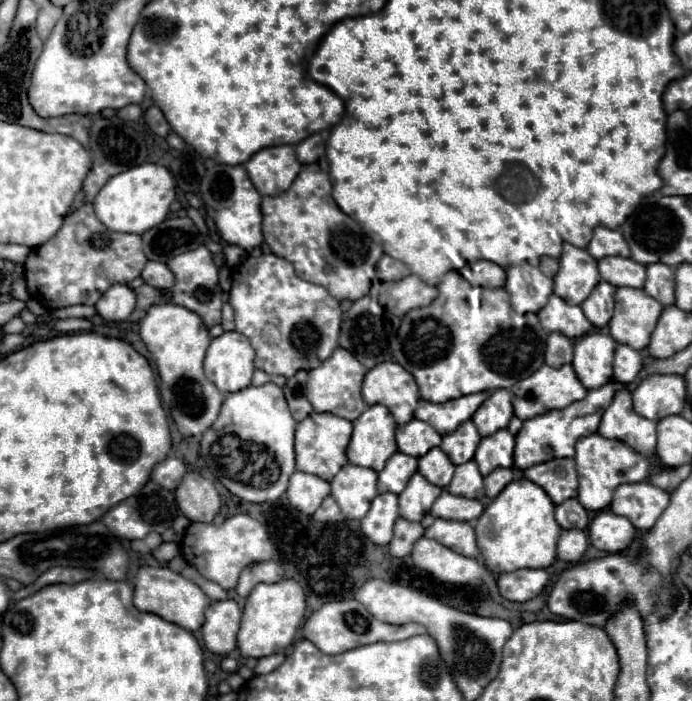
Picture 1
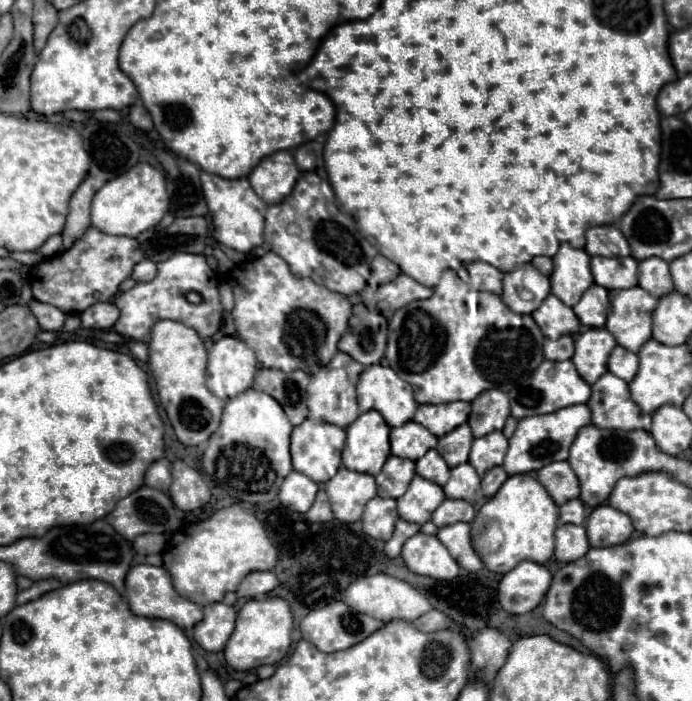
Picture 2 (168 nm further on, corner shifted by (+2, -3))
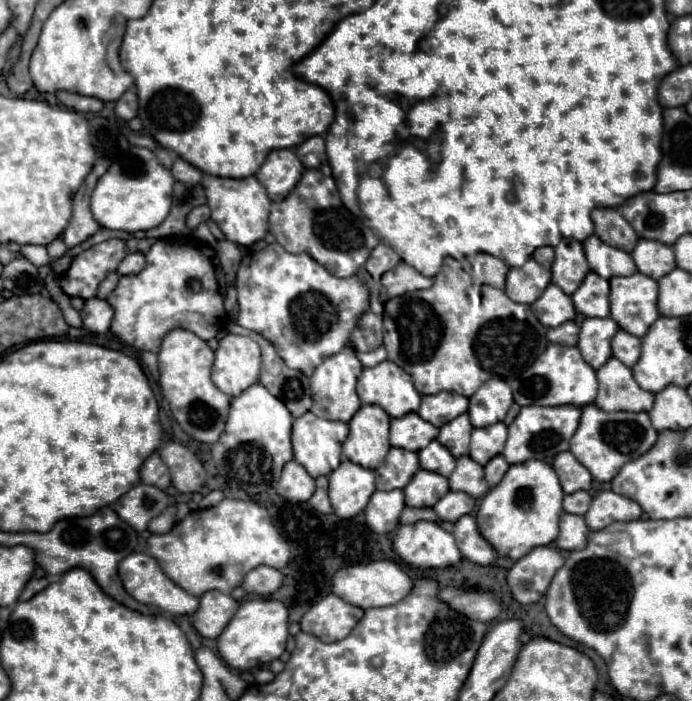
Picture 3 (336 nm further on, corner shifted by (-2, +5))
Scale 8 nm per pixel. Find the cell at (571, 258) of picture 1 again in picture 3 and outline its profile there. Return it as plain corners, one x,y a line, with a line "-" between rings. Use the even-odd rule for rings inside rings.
563,238
555,246
551,274
553,274
551,282
561,290
565,290
565,294
573,294
581,286
581,282
589,274
589,264
579,240

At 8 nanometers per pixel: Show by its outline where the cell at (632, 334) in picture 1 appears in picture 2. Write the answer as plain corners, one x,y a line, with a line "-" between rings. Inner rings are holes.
641,286
611,292
611,310
605,328
615,336
617,344
637,352
651,338
651,312
657,306
653,298

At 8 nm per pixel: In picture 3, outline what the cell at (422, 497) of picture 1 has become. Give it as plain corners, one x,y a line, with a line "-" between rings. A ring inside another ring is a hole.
419,470
411,482
403,488
405,492
405,504
411,508
431,508
439,498
443,498
449,492
447,478
429,472
429,470

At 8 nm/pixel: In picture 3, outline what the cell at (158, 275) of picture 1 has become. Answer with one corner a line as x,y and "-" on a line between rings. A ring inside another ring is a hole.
133,252
133,254
129,254
123,262
121,262
121,266
117,268
117,274
119,276
129,276
129,274
139,274
143,268
145,268
145,254
141,254
141,252

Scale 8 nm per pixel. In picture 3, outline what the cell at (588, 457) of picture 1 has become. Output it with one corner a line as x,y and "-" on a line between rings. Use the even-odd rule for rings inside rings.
589,404
583,408
579,428
571,438
571,452
591,472
595,482
611,482
625,462
643,456
655,446
655,442
657,430
653,430
647,412
603,412
597,410
597,406

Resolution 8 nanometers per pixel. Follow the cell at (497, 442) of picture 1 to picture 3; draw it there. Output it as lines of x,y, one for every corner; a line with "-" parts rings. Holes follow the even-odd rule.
497,422
493,426
485,428
475,428
473,438
471,438
471,452
469,456
485,466
493,456
501,454
507,442
507,426
503,422

